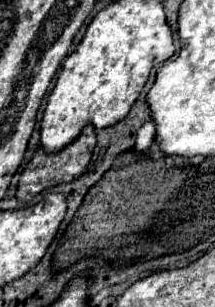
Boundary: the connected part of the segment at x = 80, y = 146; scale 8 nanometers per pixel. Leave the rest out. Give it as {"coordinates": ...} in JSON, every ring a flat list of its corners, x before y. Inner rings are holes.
{"coordinates":[[86,126,84,132,80,134,80,138,76,138,68,148,64,148,64,150,60,150,56,154,44,154,42,150,38,150,34,154,34,158,30,160,30,164,24,168,22,176,20,176,16,198,22,200,22,202,30,202,36,194,44,192,46,188,52,188,52,186,62,184,62,182,72,182,74,178,84,174,86,166,90,164,94,146,96,146,96,130,94,130,94,126]]}

